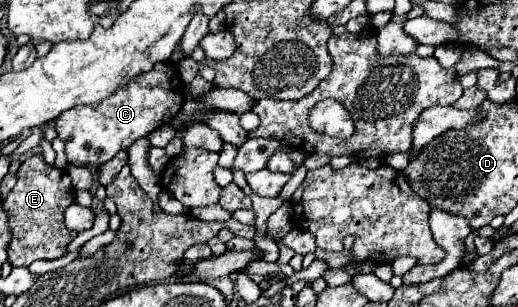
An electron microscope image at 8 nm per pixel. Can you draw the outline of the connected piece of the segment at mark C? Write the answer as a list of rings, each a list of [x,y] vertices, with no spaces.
[[[159,62],[151,72],[131,78],[127,86],[117,90],[107,100],[61,112],[55,130],[65,142],[69,164],[95,170],[109,162],[119,150],[129,148],[137,138],[169,124],[169,120],[181,112],[183,102],[183,82],[177,74],[177,66],[173,62]]]

